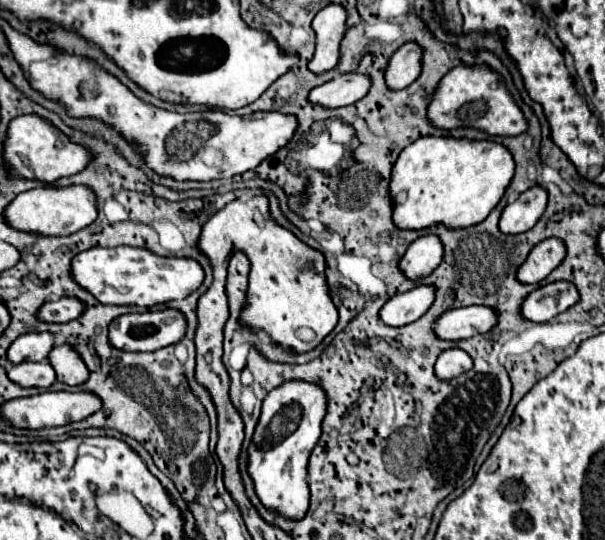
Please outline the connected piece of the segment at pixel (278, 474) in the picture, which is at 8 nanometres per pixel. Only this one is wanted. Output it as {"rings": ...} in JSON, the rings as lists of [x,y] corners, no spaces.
{"rings":[[[287,381],[275,387],[263,401],[261,409],[261,419],[257,423],[253,443],[249,447],[249,475],[255,481],[255,491],[261,499],[261,503],[279,515],[291,517],[291,519],[301,519],[307,509],[309,509],[309,487],[307,487],[307,463],[309,457],[319,443],[321,437],[321,423],[327,413],[327,393],[323,387],[315,387],[315,383],[307,381]]]}

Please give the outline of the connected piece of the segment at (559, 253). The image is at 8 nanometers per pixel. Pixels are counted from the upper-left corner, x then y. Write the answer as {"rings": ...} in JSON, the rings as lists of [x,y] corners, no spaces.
{"rings":[[[545,239],[533,247],[527,261],[519,267],[517,279],[521,283],[539,283],[543,281],[559,263],[563,263],[567,255],[567,247],[563,247],[561,239]]]}

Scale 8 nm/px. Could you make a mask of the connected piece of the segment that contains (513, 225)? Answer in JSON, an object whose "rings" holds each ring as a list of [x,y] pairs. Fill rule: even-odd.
{"rings":[[[535,185],[525,193],[521,193],[517,201],[505,207],[505,211],[501,213],[499,229],[511,235],[529,231],[541,219],[545,209],[547,209],[547,191],[541,185]]]}

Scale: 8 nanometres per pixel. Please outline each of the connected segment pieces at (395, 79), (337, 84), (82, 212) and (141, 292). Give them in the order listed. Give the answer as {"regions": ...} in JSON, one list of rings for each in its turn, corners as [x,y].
{"regions":[[[[409,41],[393,53],[389,59],[387,71],[385,71],[385,81],[389,89],[405,89],[409,87],[419,75],[421,75],[421,59],[423,59],[423,49],[415,41]]],[[[343,73],[335,75],[335,79],[311,89],[309,101],[335,109],[343,105],[351,105],[367,95],[371,87],[371,77],[361,73]]],[[[43,185],[17,195],[5,209],[5,219],[11,227],[21,231],[33,231],[39,235],[71,235],[97,219],[97,195],[87,185],[53,187]]],[[[93,247],[73,257],[73,279],[105,305],[153,307],[193,293],[205,279],[203,267],[191,257],[161,257],[143,247]]]]}

